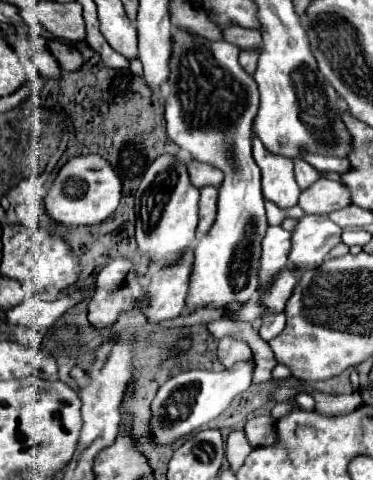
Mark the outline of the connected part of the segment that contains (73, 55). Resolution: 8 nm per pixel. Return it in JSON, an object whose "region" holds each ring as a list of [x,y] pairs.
{"region":[[[52,40],[52,42],[48,42],[48,44],[50,44],[50,52],[58,58],[62,70],[74,72],[74,70],[82,68],[84,58],[82,58],[82,54],[80,54],[74,46],[70,46],[70,44],[66,44],[66,42],[60,42],[60,40]]]}

